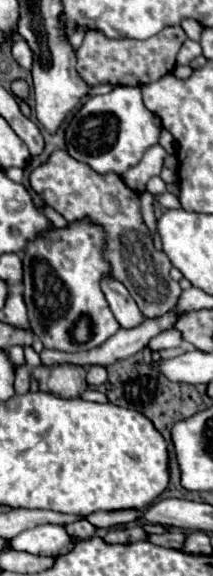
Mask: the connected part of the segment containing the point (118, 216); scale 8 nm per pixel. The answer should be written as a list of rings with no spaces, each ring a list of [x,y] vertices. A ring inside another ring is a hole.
[[[53,151],[43,165],[31,171],[29,185],[45,205],[53,207],[67,221],[97,217],[107,231],[107,261],[111,263],[111,275],[127,287],[147,319],[157,319],[157,315],[165,315],[165,311],[177,307],[183,289],[169,275],[173,265],[163,251],[155,249],[141,215],[139,195],[129,189],[119,175],[99,175],[89,165],[75,161],[67,151]]]

